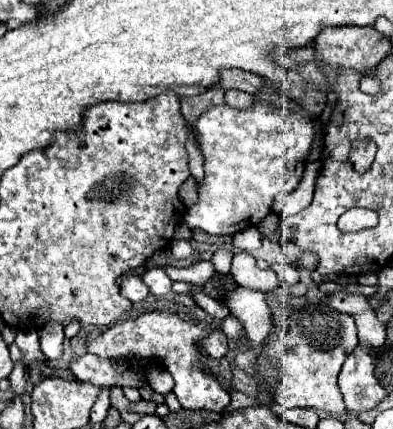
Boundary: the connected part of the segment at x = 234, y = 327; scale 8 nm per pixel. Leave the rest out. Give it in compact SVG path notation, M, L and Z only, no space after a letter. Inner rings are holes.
M228 315L224 321L222 321L222 329L224 333L230 337L230 339L238 339L242 335L242 325L238 323L238 319L234 319L232 315Z

